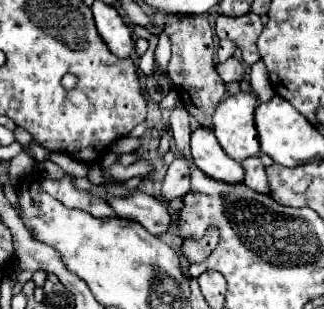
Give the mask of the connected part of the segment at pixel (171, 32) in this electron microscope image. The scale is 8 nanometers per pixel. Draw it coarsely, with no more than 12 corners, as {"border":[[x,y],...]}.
{"border":[[167,16],[169,76],[201,128],[225,94],[213,28],[203,16]]}

